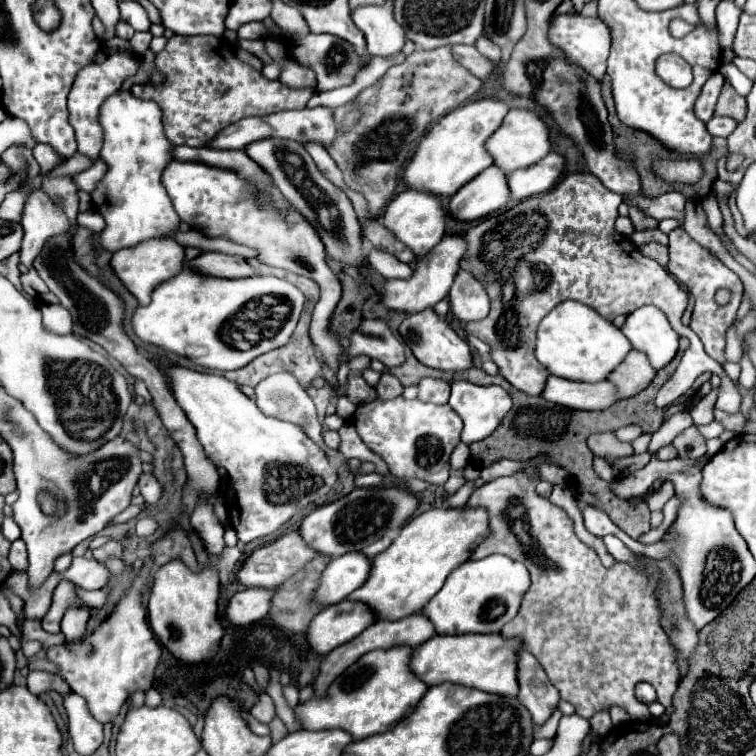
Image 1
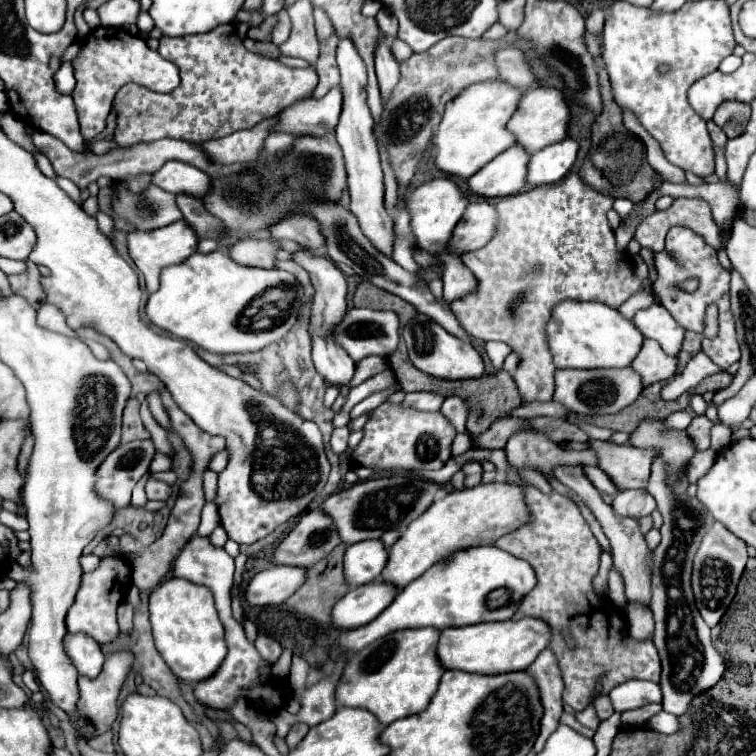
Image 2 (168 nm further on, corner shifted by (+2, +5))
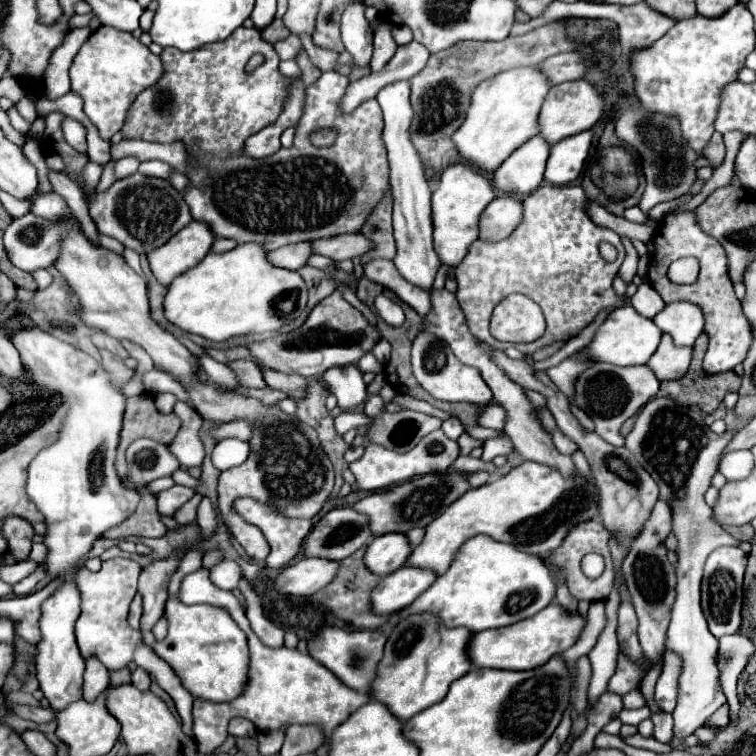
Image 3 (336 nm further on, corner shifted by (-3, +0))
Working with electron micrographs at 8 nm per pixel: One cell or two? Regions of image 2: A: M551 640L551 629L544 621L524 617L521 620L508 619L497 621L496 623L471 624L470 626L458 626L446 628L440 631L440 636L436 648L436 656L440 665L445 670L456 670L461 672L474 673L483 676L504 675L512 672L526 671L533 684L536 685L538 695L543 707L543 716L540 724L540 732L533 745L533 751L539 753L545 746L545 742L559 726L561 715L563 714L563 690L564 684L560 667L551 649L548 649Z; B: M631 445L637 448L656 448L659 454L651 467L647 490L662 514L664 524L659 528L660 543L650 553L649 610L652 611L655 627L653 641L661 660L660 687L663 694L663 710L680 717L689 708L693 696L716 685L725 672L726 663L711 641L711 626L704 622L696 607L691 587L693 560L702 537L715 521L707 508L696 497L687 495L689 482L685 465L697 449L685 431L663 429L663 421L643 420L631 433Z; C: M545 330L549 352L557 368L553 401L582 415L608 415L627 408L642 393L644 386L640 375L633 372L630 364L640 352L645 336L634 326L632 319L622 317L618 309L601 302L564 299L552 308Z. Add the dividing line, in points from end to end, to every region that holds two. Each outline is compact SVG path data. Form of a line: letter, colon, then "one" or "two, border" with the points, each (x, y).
A: two, border (547, 647), (535, 658), (525, 670)
B: one
C: two, border (629, 367), (603, 368), (586, 366), (581, 369), (557, 369)

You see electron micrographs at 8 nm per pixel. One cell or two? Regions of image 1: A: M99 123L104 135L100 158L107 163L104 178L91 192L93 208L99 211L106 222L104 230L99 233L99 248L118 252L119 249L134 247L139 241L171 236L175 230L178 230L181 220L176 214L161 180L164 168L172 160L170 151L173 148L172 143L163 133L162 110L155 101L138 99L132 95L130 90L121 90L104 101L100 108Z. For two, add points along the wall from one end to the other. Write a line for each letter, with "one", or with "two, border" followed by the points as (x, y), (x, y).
A: one

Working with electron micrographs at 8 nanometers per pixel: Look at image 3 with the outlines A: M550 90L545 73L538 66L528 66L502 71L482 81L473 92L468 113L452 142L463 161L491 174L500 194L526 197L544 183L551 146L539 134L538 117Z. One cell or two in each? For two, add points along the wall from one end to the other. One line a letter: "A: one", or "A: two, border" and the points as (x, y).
A: two, border (538, 134), (521, 144), (490, 173)

